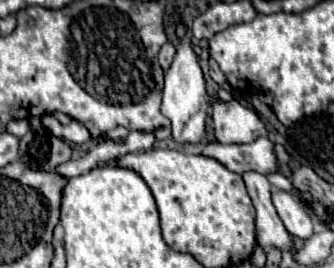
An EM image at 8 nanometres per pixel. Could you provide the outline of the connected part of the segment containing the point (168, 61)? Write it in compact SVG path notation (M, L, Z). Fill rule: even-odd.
M166 43L162 49L160 49L160 67L164 69L164 71L168 71L168 67L172 65L172 59L174 59L174 45L172 43Z

